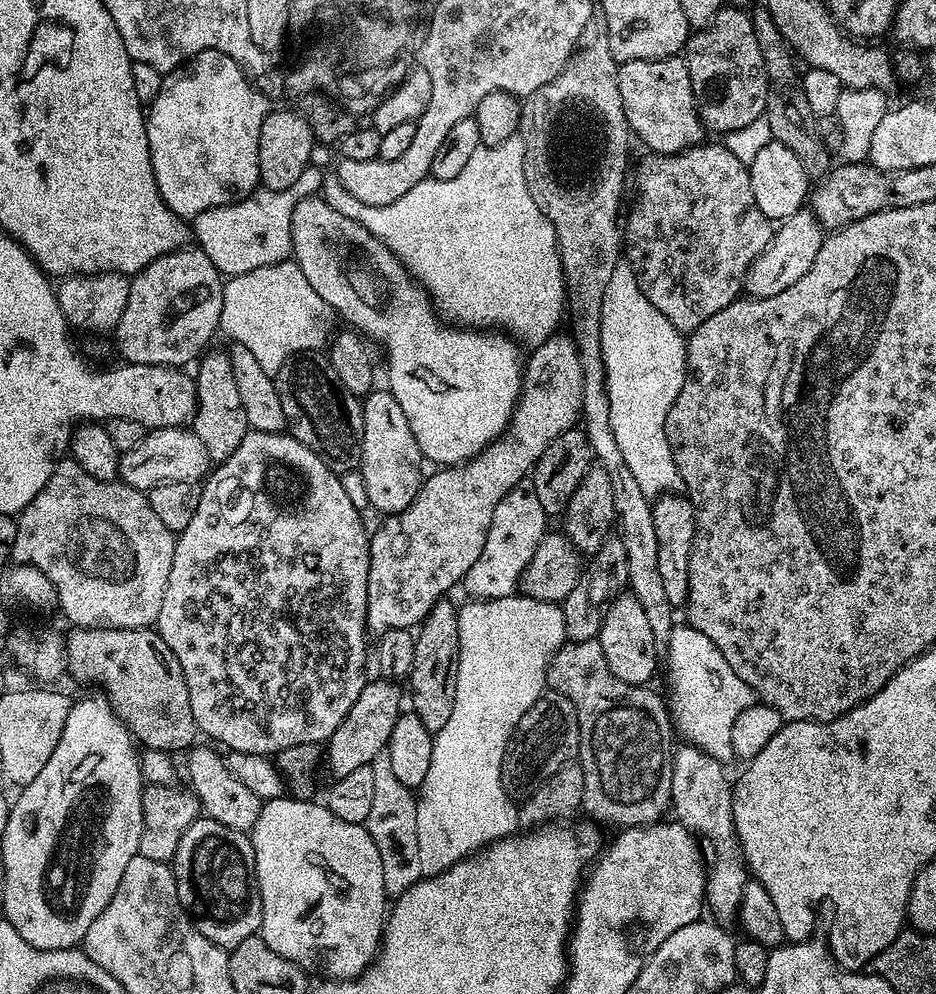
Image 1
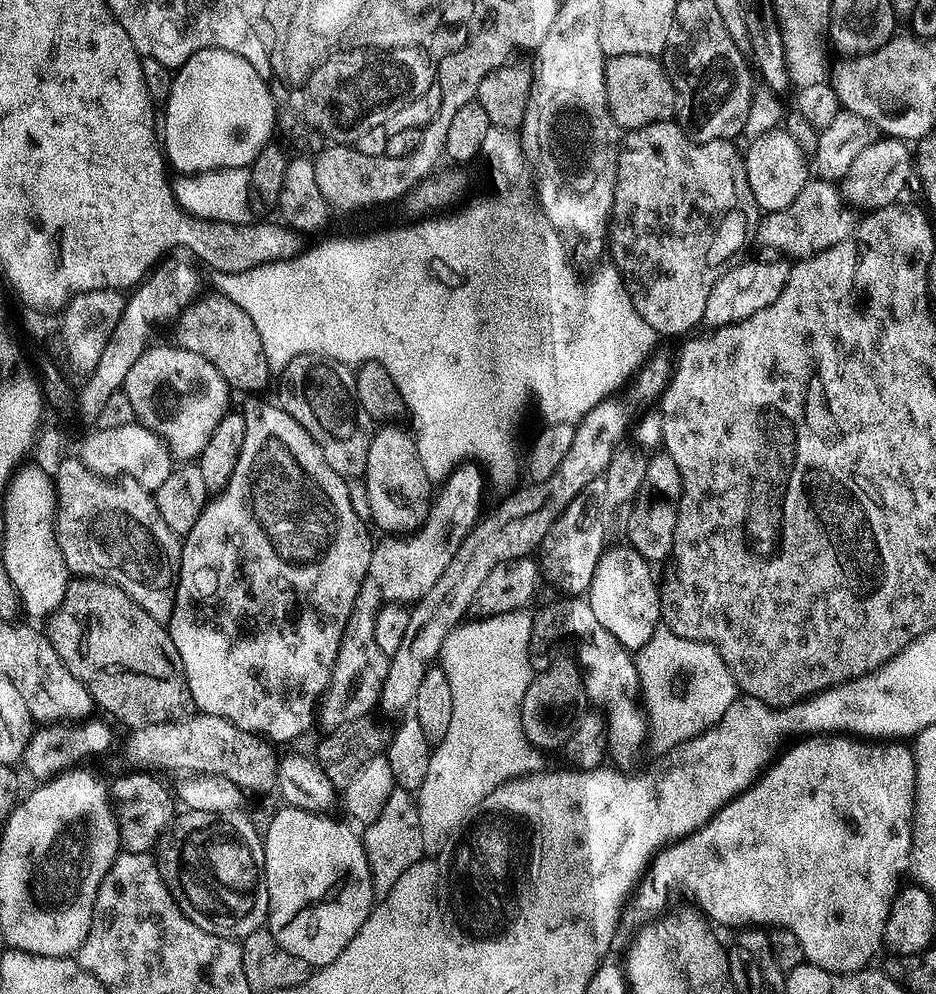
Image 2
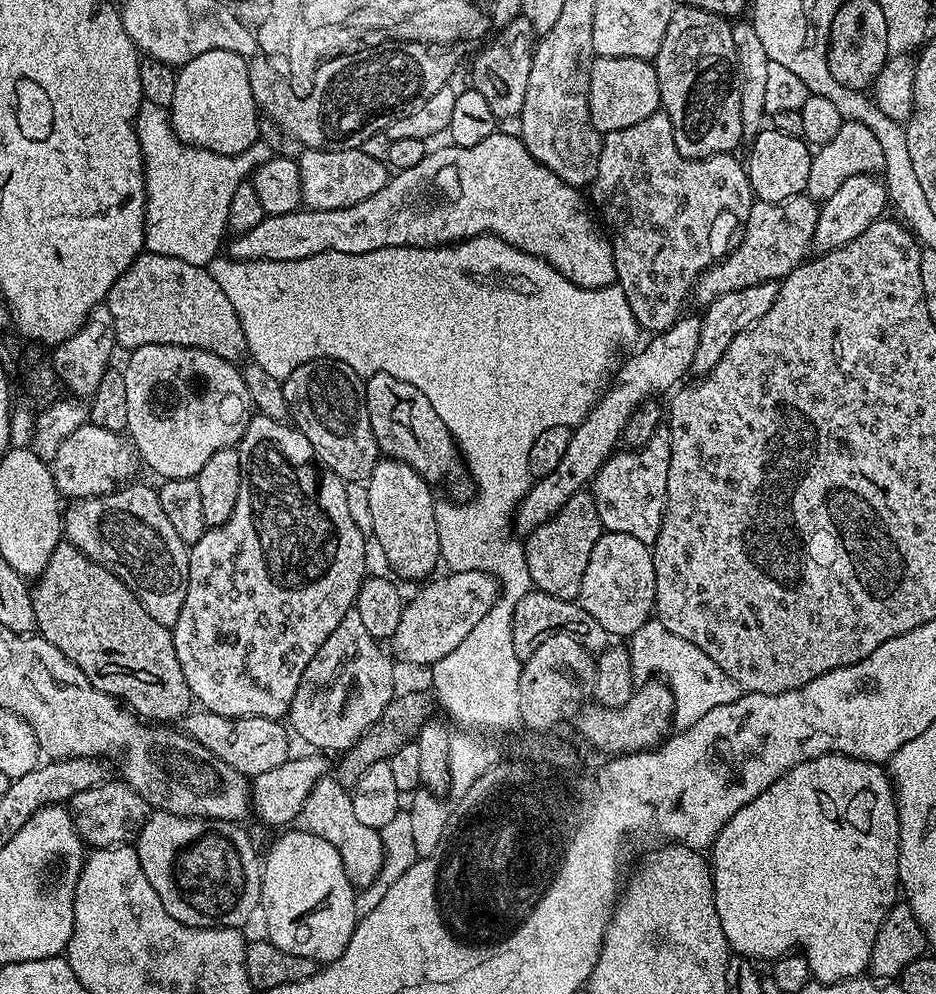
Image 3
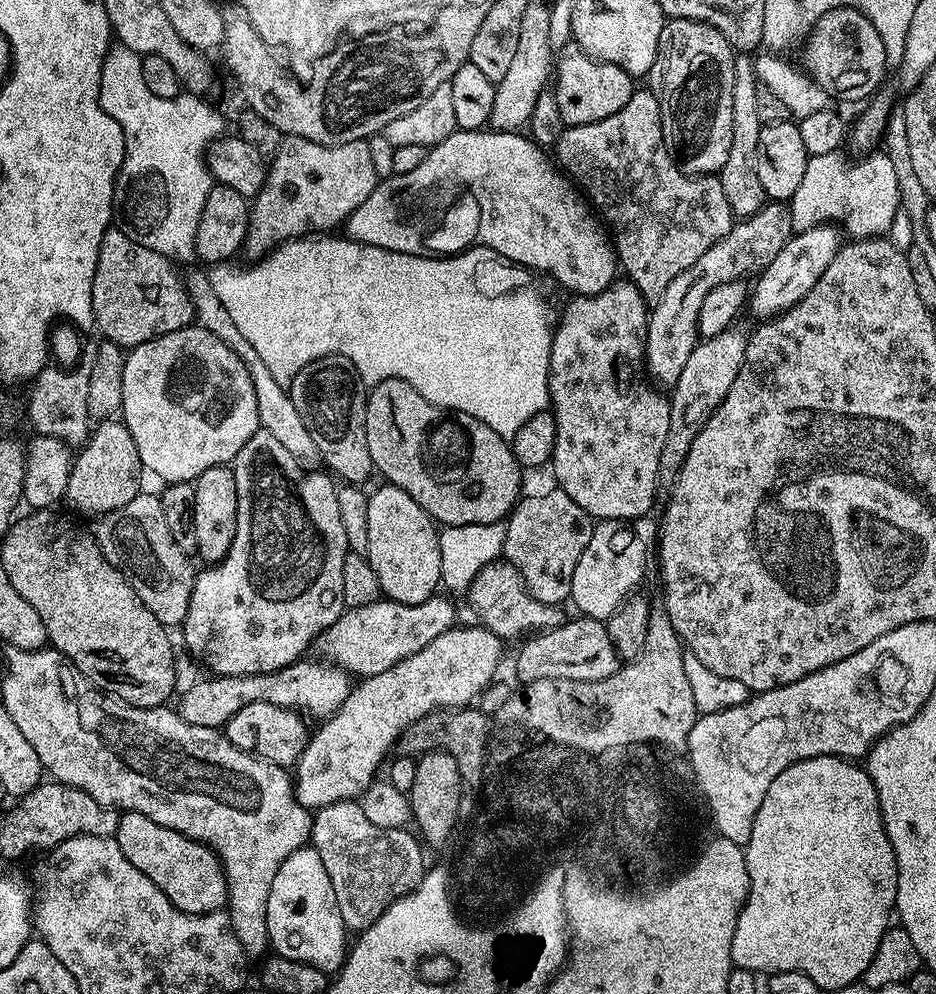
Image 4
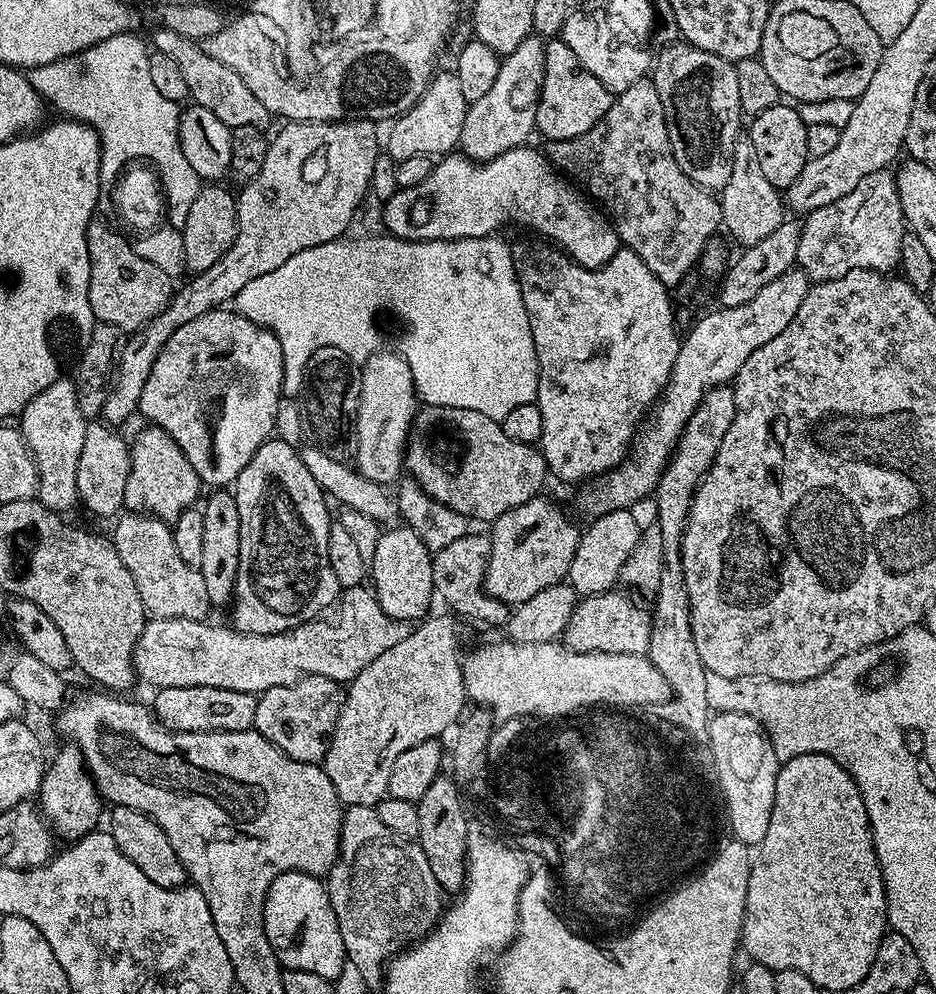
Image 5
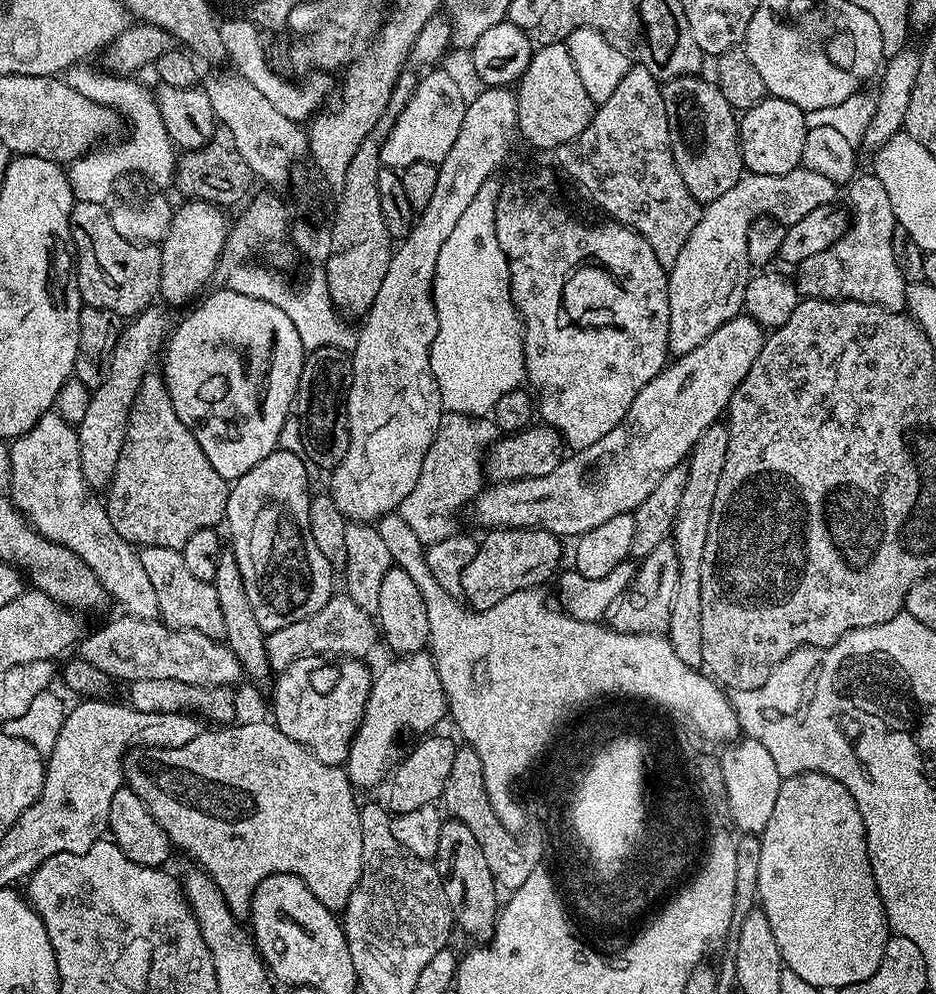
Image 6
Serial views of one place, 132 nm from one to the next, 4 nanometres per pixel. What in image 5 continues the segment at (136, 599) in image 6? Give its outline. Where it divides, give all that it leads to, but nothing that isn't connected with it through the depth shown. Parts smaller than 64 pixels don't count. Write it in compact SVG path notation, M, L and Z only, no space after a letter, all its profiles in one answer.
M57 378L27 404L18 417L18 431L28 444L38 474L38 499L50 510L68 514L79 501L77 473L87 423L78 410L76 386L71 379Z

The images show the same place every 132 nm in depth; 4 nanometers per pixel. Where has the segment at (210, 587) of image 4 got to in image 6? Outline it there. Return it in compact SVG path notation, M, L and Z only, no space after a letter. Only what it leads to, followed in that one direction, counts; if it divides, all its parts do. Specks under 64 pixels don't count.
M280 446L266 454L258 466L246 470L228 489L224 515L232 535L230 551L241 571L251 609L265 634L310 618L334 595L333 566L322 558L310 534L312 496L308 492L308 471L309 465L299 451L287 452Z

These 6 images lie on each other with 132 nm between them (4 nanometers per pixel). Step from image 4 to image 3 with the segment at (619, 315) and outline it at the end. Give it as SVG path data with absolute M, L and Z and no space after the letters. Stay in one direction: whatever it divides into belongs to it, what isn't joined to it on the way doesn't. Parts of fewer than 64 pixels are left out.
M667 427L657 428L641 448L613 451L612 457L598 470L590 491L603 531L630 534L646 545L656 543L666 510L666 474L670 474L670 434Z

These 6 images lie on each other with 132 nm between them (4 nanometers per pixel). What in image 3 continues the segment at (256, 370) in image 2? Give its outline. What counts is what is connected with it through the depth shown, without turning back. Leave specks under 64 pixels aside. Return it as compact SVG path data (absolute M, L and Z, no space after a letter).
M147 250L136 257L136 261L124 271L108 291L106 306L114 318L114 334L116 343L122 349L131 350L142 346L182 346L206 350L210 354L218 354L224 360L240 362L245 359L248 343L242 330L242 322L238 314L234 314L234 306L230 306L230 298L218 282L208 273L207 267L199 268L190 262L182 262L182 258L170 258L166 254Z

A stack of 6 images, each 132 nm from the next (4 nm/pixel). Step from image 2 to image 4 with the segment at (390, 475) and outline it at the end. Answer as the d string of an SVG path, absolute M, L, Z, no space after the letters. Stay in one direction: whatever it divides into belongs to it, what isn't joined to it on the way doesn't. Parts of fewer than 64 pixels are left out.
M384 482L381 488L371 489L366 510L366 550L368 561L374 570L374 574L380 583L380 591L385 597L394 602L403 604L417 604L426 602L432 596L437 595L442 581L442 554L440 553L440 532L438 525L406 490L398 486Z

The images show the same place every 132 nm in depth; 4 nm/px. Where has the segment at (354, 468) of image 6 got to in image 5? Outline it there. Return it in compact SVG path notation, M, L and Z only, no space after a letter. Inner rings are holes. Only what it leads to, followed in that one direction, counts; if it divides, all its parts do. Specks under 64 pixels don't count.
M539 35L527 36L510 55L500 61L498 78L482 98L468 105L466 122L462 122L459 151L470 160L483 162L506 154L506 150L527 145L528 135L536 132L536 111L542 94L545 41ZM378 350L359 369L360 401L356 411L354 468L376 484L389 485L404 468L404 449L418 411L418 397L410 366L399 351Z

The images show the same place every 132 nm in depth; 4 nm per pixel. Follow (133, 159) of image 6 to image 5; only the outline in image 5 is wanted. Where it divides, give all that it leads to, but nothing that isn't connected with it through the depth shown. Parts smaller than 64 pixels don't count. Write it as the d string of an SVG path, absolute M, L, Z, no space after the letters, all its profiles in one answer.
M135 31L114 34L112 38L90 46L80 55L72 55L44 65L44 76L40 76L40 84L44 84L44 99L52 104L65 117L78 120L93 128L100 139L100 182L112 184L112 172L120 168L120 160L124 156L136 156L136 152L144 152L144 156L156 156L160 160L160 168L164 168L164 184L168 184L168 197L172 199L172 221L176 226L183 226L186 214L190 214L190 205L198 198L202 181L190 162L186 162L186 154L182 154L182 146L178 142L178 126L180 125L181 105L170 98L162 98L150 78L148 62L149 45L136 37Z

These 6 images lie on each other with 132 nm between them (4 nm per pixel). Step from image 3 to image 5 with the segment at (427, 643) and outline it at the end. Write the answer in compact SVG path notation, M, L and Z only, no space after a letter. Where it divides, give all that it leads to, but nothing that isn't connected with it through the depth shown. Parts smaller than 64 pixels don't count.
M367 587L345 588L337 595L336 601L314 618L302 622L285 632L254 636L249 632L237 632L231 626L219 628L204 620L186 618L149 619L132 651L132 666L142 681L153 684L153 689L174 686L214 686L218 690L238 690L259 694L274 686L286 686L302 679L303 676L321 676L337 682L350 682L378 654L386 654L390 646L398 646L410 631L409 621L390 618L376 601L375 595Z

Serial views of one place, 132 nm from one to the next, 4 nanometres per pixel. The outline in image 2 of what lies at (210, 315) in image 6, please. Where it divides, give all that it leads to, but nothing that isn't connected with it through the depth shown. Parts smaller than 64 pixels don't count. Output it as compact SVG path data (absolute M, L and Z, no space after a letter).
M173 346L173 348L149 347L148 351L130 366L130 374L126 374L123 391L126 398L130 398L130 406L134 406L134 414L137 421L146 425L151 432L156 432L168 445L173 457L180 462L188 462L199 457L200 451L210 442L210 434L214 432L214 426L229 409L228 395L230 389L228 383L202 358L202 354L194 354L190 350Z

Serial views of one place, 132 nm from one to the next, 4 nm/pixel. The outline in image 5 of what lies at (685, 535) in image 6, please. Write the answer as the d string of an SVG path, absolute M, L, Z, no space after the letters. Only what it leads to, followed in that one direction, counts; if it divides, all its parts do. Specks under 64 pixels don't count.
M731 387L711 388L706 393L702 402L698 402L694 414L690 414L690 422L686 422L654 493L654 523L662 530L662 578L654 593L656 601L650 604L652 629L647 653L663 668L664 675L679 692L675 702L675 717L699 734L707 733L710 719L706 702L706 669L702 658L698 658L694 634L690 630L690 598L686 594L686 578L682 574L680 547L696 488L710 470L718 454L718 446L722 446L722 438L726 438L726 430L730 430L730 422L734 422L735 409L736 394Z

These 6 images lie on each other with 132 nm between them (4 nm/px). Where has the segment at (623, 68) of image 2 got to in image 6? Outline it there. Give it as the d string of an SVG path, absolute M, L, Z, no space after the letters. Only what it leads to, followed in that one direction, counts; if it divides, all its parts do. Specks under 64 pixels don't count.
M552 42L535 49L530 58L530 66L520 75L516 94L516 128L524 135L528 144L536 148L555 150L568 144L592 120L594 105L590 94L582 87L578 70L570 59L567 43Z

